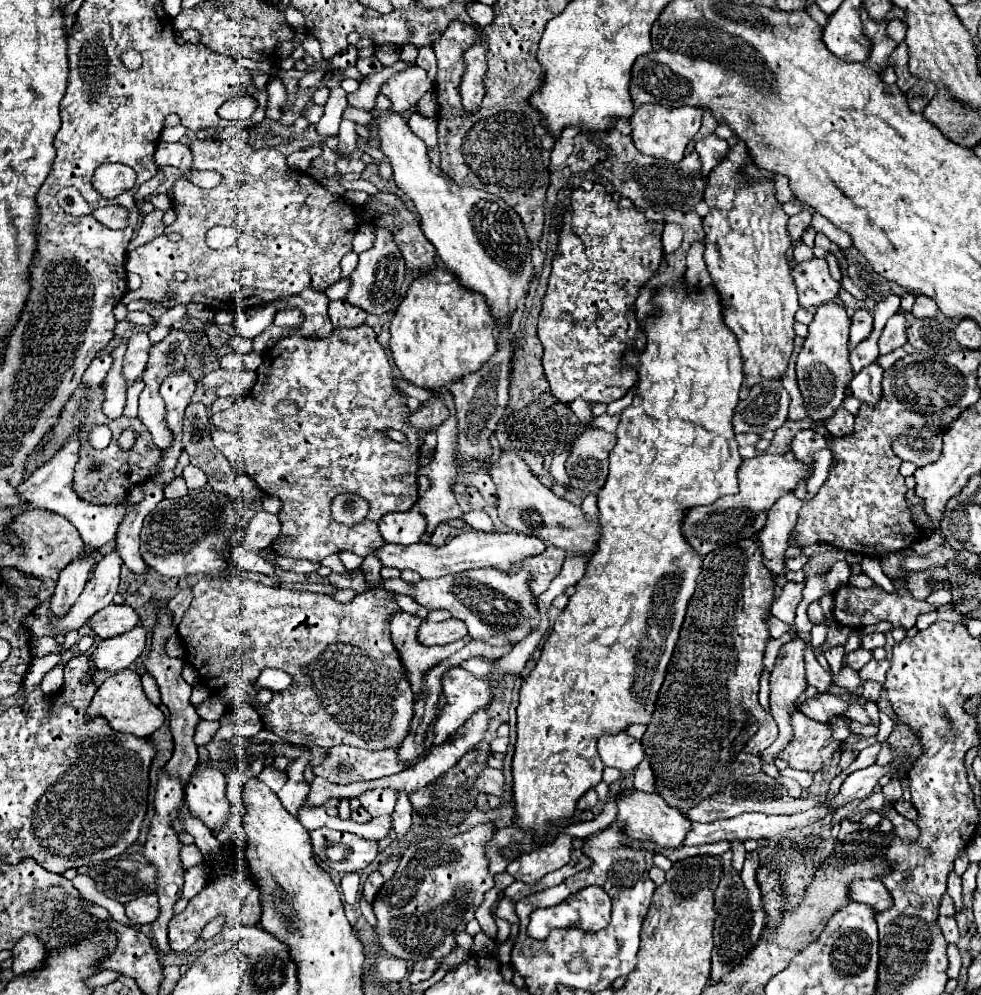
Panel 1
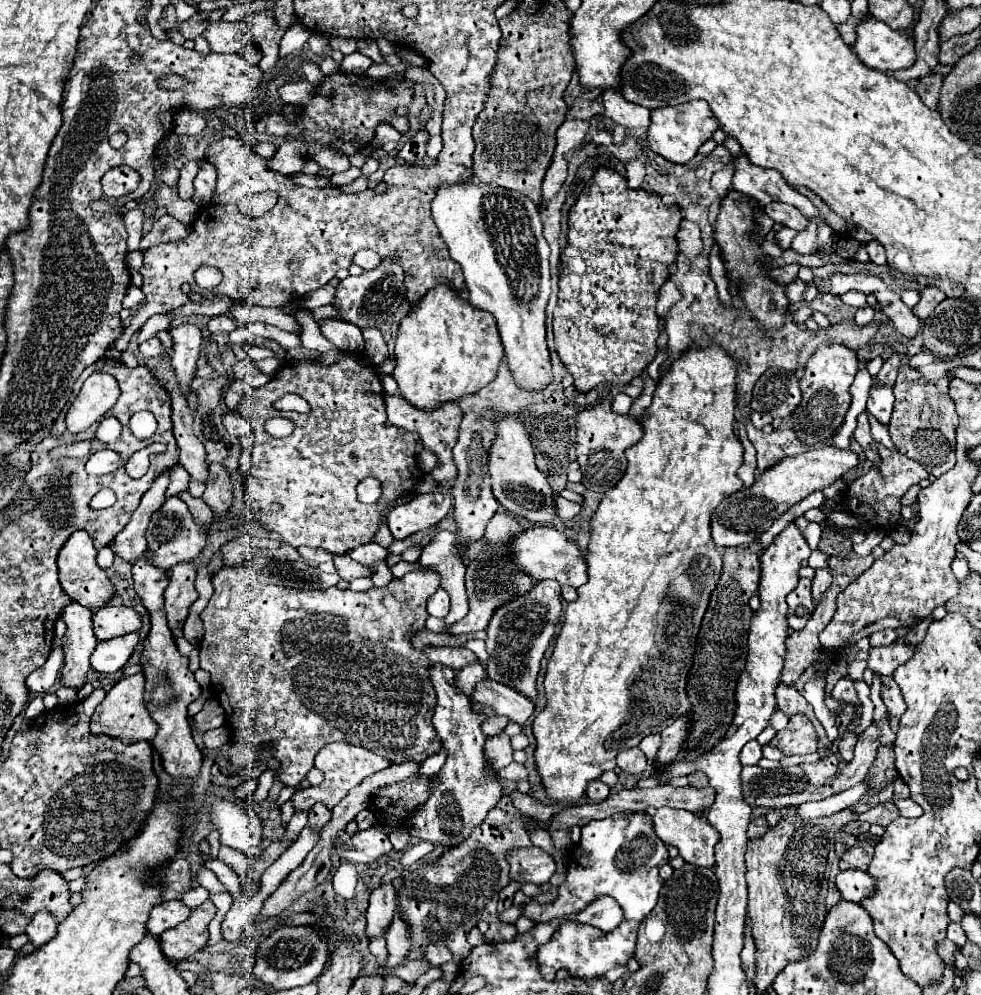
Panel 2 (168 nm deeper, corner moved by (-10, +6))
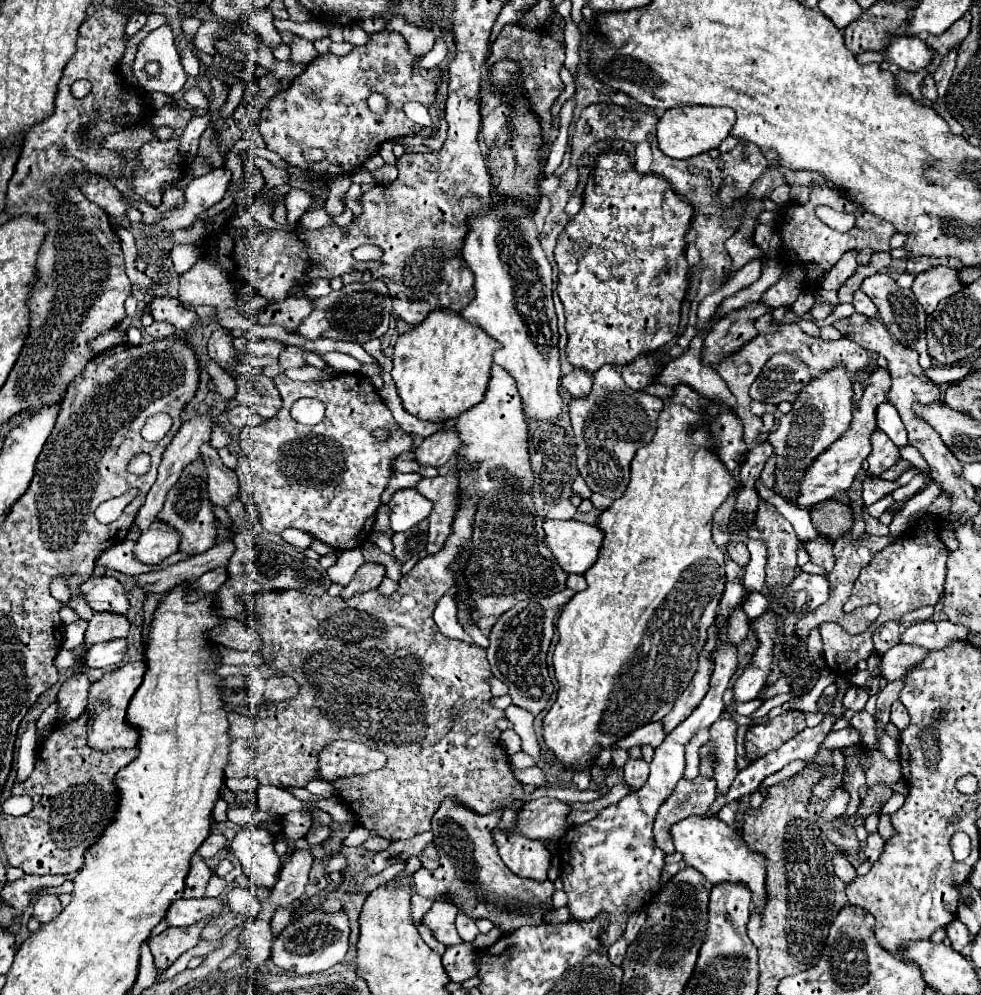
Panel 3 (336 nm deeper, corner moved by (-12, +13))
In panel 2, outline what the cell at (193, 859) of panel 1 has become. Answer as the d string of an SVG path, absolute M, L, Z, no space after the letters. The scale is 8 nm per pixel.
M204 866L200 868L200 872L198 872L198 876L196 876L196 882L200 884L200 886L204 886L210 894L218 894L218 892L226 892L226 888L224 888L224 884L220 884L218 882L218 878L210 872L210 870L206 870Z

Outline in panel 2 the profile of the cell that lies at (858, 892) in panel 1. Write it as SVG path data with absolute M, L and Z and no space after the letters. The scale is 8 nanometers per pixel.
M844 870L838 872L836 886L844 900L860 902L862 898L870 896L870 890L874 890L874 878L862 870Z

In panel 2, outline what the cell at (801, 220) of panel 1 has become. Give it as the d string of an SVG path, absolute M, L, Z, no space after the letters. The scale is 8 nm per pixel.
M782 228L782 230L778 230L778 232L776 232L774 240L776 240L776 244L778 244L782 250L788 250L788 248L790 248L790 242L792 242L792 238L794 238L794 236L796 236L796 230Z

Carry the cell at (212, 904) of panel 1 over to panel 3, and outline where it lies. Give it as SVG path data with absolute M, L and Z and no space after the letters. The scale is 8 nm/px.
M204 919L204 923L194 923L192 927L168 927L160 935L150 939L150 949L154 955L154 963L158 969L170 967L182 953L196 947L200 943L200 931L212 919Z

